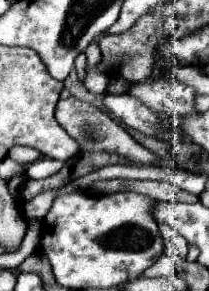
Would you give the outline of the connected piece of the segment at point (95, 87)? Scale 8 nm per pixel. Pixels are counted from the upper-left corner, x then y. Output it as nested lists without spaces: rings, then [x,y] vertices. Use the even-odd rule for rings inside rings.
[[[87,67],[84,86],[92,93],[104,94],[109,83],[109,77],[96,71],[96,67]]]

